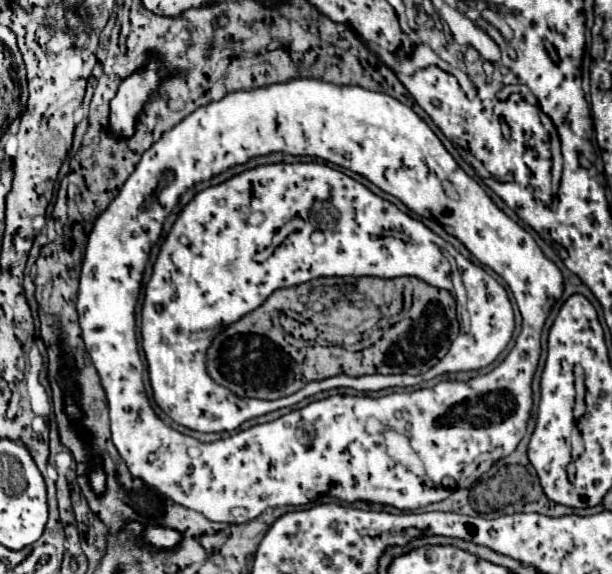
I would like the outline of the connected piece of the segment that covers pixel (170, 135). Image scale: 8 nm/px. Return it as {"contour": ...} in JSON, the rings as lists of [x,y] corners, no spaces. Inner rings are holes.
{"contour":[[[301,77],[299,79],[291,79],[287,83],[275,83],[275,85],[269,85],[269,87],[259,87],[259,89],[253,89],[253,91],[235,91],[235,93],[229,93],[225,95],[221,101],[215,101],[215,103],[209,103],[209,105],[203,105],[199,107],[197,111],[193,111],[191,115],[187,115],[181,123],[177,123],[177,127],[169,129],[149,151],[145,151],[145,155],[141,157],[139,165],[135,167],[133,175],[127,179],[127,183],[123,185],[123,189],[119,191],[119,195],[113,199],[113,203],[101,213],[101,219],[97,219],[89,239],[87,239],[87,247],[85,247],[85,257],[83,257],[83,267],[81,267],[81,287],[79,287],[79,301],[77,301],[77,311],[79,311],[79,323],[81,323],[81,331],[83,331],[83,341],[85,341],[85,347],[91,355],[91,361],[93,365],[97,367],[97,373],[101,377],[101,385],[107,393],[107,401],[109,401],[109,413],[111,413],[111,437],[113,437],[113,445],[117,447],[119,455],[123,457],[123,461],[127,463],[129,471],[143,479],[149,487],[153,487],[155,491],[159,491],[161,495],[173,499],[175,503],[183,505],[183,507],[189,507],[193,511],[199,511],[203,513],[207,519],[211,521],[223,521],[223,523],[249,523],[253,521],[255,517],[259,517],[261,513],[265,513],[269,507],[287,507],[287,505],[293,505],[293,507],[299,507],[299,505],[307,505],[311,501],[315,501],[319,495],[331,495],[331,497],[337,497],[345,503],[353,503],[353,501],[367,501],[367,503],[379,503],[379,505],[391,505],[395,509],[401,509],[401,511],[415,511],[419,507],[425,507],[425,505],[431,505],[431,503],[437,503],[437,501],[443,501],[451,495],[451,491],[459,488],[470,488],[474,483],[485,473],[489,471],[489,467],[499,461],[501,457],[509,455],[515,451],[517,443],[521,441],[521,437],[525,435],[525,427],[527,427],[527,419],[529,419],[529,411],[531,411],[531,379],[533,379],[533,373],[537,369],[537,363],[539,363],[539,353],[541,353],[541,329],[543,329],[543,323],[553,307],[553,303],[561,297],[563,293],[563,275],[559,271],[559,267],[549,261],[543,251],[537,247],[535,239],[523,229],[519,227],[517,223],[513,223],[491,199],[489,195],[457,165],[457,161],[451,157],[451,153],[443,147],[443,143],[439,141],[439,137],[429,129],[429,125],[411,109],[407,107],[405,103],[385,95],[385,93],[375,93],[375,91],[369,91],[369,89],[363,89],[363,87],[339,87],[333,83],[327,83],[327,81],[321,81],[321,79],[305,79]],[[269,153],[287,153],[287,155],[307,155],[307,157],[319,157],[319,159],[325,159],[329,163],[335,163],[339,167],[345,167],[353,173],[359,173],[363,177],[367,177],[373,185],[377,185],[381,191],[397,197],[401,203],[405,203],[413,213],[421,215],[421,217],[427,217],[427,219],[435,219],[449,235],[457,237],[483,265],[491,267],[495,273],[499,273],[505,283],[509,285],[515,301],[517,301],[517,307],[521,311],[522,317],[522,329],[517,337],[517,345],[509,351],[509,355],[505,357],[505,361],[501,365],[497,365],[493,371],[485,373],[485,375],[477,375],[473,377],[471,381],[467,383],[451,383],[451,381],[445,381],[445,383],[439,383],[437,387],[431,387],[431,389],[417,389],[415,393],[413,391],[407,391],[407,393],[393,393],[393,395],[387,395],[387,397],[379,397],[379,399],[371,399],[371,397],[329,397],[329,399],[323,399],[323,401],[313,401],[309,403],[307,407],[303,409],[297,409],[297,411],[291,411],[271,423],[263,423],[263,425],[255,425],[251,429],[245,429],[236,432],[230,437],[225,439],[219,439],[219,441],[213,441],[213,443],[203,443],[195,437],[189,435],[183,435],[179,431],[175,431],[173,427],[167,427],[157,415],[155,411],[151,409],[149,405],[149,399],[145,395],[145,387],[143,387],[143,363],[141,363],[141,357],[139,357],[139,347],[137,347],[137,337],[135,337],[135,303],[137,303],[137,297],[139,297],[139,291],[141,291],[141,281],[143,281],[143,271],[145,271],[145,265],[149,261],[149,251],[151,247],[159,241],[161,237],[161,231],[163,231],[163,221],[167,219],[167,215],[171,213],[171,209],[175,209],[175,205],[179,203],[179,197],[189,189],[193,187],[195,183],[201,183],[201,181],[207,181],[207,179],[213,179],[215,175],[219,173],[225,173],[227,169],[235,167],[235,165],[243,165],[247,163],[249,159],[253,157],[259,157],[259,155],[269,155]],[[369,417],[377,417],[379,421],[383,423],[389,423],[391,427],[395,427],[397,431],[405,433],[411,441],[411,447],[417,449],[423,465],[427,467],[425,471],[425,477],[417,477],[413,473],[409,473],[401,463],[393,461],[389,455],[387,455],[387,447],[385,447],[385,441],[379,437],[379,435],[369,435],[365,425],[367,425],[367,419]],[[233,509],[243,509],[239,511],[239,515],[233,513]]]}

